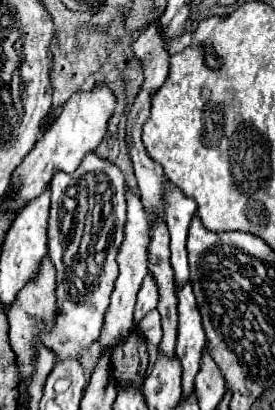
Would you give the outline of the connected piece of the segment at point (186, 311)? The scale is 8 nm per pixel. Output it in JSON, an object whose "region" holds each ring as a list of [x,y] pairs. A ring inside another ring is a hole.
{"region":[[[191,282],[177,290],[179,300],[179,332],[177,332],[177,346],[175,352],[183,366],[183,394],[193,392],[195,374],[199,372],[199,358],[205,348],[205,330],[201,326],[201,314],[197,310],[197,300],[191,288]]]}

